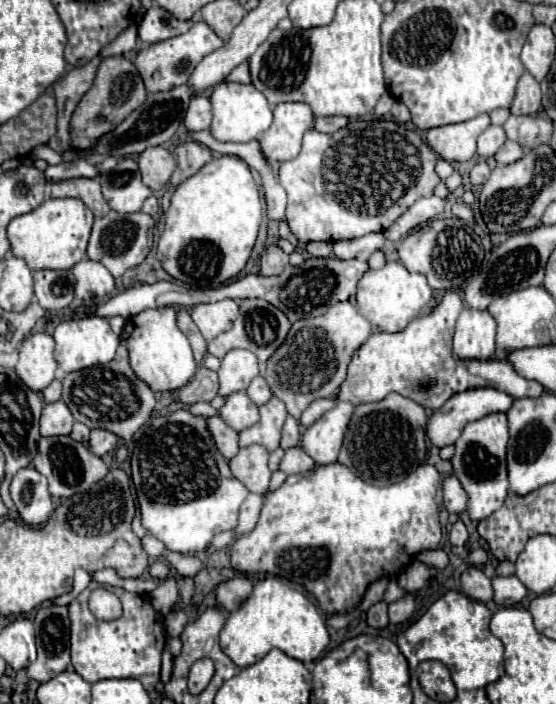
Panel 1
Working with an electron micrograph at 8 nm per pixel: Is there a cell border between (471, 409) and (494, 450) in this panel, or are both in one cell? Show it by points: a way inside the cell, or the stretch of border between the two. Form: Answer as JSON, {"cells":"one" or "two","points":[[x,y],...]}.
{"cells":"two","points":[[454,445],[467,424],[484,418],[489,414],[497,412],[506,413]]}

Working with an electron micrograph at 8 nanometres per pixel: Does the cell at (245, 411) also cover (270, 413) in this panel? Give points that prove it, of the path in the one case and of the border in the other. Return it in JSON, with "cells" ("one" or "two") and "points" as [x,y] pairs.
{"cells":"two","points":[[238,433],[258,422],[260,418],[259,407]]}

